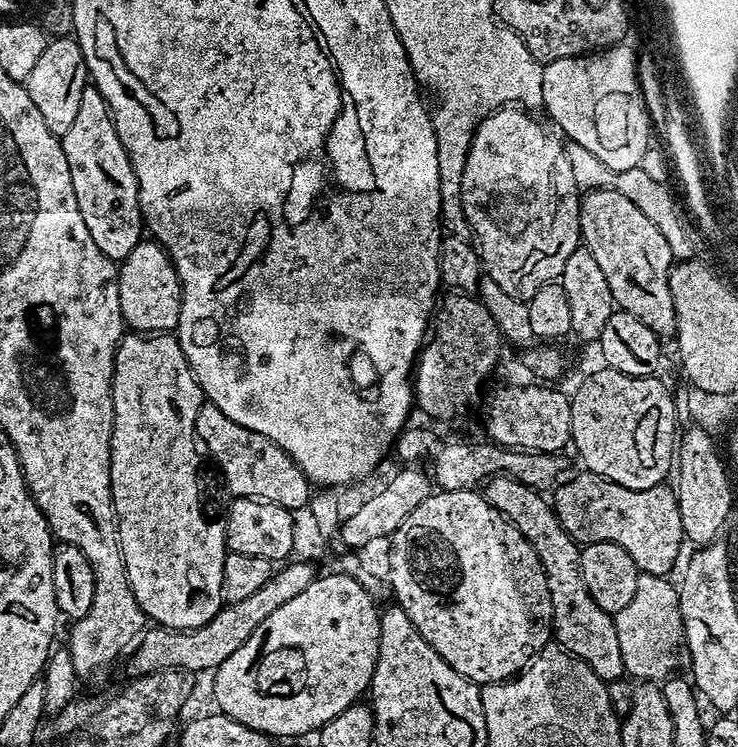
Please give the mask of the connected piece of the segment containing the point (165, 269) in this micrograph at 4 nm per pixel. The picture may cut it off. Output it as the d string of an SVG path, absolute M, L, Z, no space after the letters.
M151 238L141 239L140 244L134 246L134 250L130 250L128 257L119 265L118 275L120 277L120 309L124 315L125 325L140 334L171 333L180 322L182 289L176 267L173 266L172 259L168 257L161 244L157 244Z

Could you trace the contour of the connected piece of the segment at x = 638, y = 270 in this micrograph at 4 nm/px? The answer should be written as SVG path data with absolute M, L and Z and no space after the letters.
M594 188L585 191L580 202L580 239L583 247L594 254L602 274L606 274L606 286L610 286L613 305L646 322L656 336L675 337L676 310L670 294L674 257L670 242L662 238L662 230L658 230L658 226L630 202L630 198L614 190Z

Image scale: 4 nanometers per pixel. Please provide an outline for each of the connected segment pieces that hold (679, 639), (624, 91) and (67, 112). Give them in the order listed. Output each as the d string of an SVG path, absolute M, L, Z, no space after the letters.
M641 572L634 598L614 614L624 670L633 681L663 682L675 673L672 671L679 664L689 663L684 643L684 619L680 613L681 593L670 581L668 576Z
M621 42L612 45L611 48L601 48L583 56L549 60L544 64L542 74L543 111L548 112L549 118L568 135L567 139L571 143L590 150L594 158L606 162L610 170L619 172L638 168L642 162L642 154L646 154L650 146L650 121L637 76L637 57L635 51L632 53L628 42Z
M75 38L49 39L46 50L42 50L42 58L38 58L38 62L34 62L34 70L30 70L26 87L30 102L34 102L34 106L38 106L38 114L42 114L42 122L46 122L48 129L56 136L63 138L66 130L70 130L78 114L78 102L82 102L82 90L89 80L79 42Z

